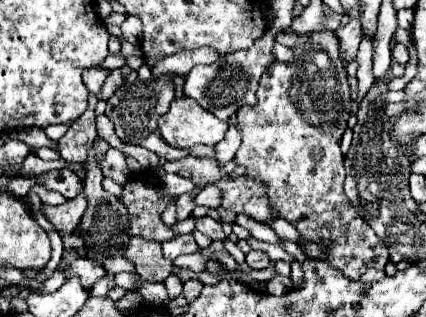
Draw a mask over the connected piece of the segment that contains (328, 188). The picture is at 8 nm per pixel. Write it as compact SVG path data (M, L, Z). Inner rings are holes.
M333 31L309 33L309 43L293 51L293 63L273 63L273 67L269 67L269 71L261 75L261 83L257 89L257 107L241 107L241 111L237 111L241 147L235 153L235 165L245 167L247 179L261 181L267 187L269 205L277 211L279 217L283 217L297 231L301 231L301 239L311 243L315 241L317 245L325 247L327 255L321 255L325 263L343 273L347 279L357 281L369 267L385 269L389 261L389 251L371 231L371 227L357 215L355 207L349 203L343 191L345 167L339 143L349 119L349 83L347 73L339 61L337 37ZM305 131L315 131L315 141Z

